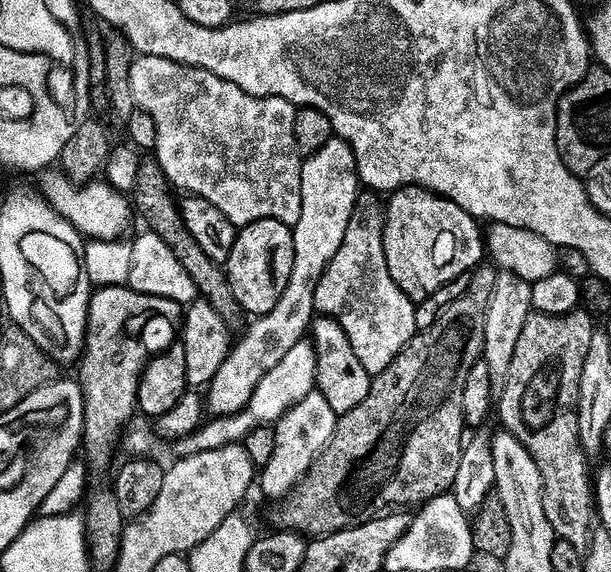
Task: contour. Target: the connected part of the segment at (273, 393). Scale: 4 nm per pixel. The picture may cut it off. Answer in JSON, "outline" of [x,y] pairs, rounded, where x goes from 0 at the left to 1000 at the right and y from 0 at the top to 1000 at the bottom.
{"outline":[[[504,598],[484,601],[455,635],[455,640],[429,661],[396,719],[352,729],[303,767],[290,769],[278,783],[285,794],[283,799],[300,801],[321,792],[336,792],[337,787],[363,785],[370,778],[398,774],[412,753],[450,743],[473,715],[516,684],[517,657],[522,650],[522,617],[516,607],[511,610],[509,605],[512,607]]]}

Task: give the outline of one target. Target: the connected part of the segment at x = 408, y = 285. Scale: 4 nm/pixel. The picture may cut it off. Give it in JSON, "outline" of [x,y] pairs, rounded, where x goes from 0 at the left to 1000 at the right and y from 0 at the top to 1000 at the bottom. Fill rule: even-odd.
{"outline":[[[655,329],[632,350],[628,372],[628,435],[632,465],[638,465],[638,486],[651,493],[651,507],[664,514],[679,533],[704,521],[723,500],[743,493],[753,481],[763,481],[786,467],[795,455],[795,413],[786,407],[787,393],[756,360],[702,336],[699,329]],[[727,427],[727,448],[714,448],[714,439]]]}

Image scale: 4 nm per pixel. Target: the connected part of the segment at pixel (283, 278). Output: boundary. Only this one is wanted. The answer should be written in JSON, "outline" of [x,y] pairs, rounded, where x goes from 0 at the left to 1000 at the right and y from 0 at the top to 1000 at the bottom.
{"outline":[[[424,385],[391,400],[370,474],[383,521],[409,554],[439,551],[455,535],[481,472],[481,413],[480,393],[453,385]]]}

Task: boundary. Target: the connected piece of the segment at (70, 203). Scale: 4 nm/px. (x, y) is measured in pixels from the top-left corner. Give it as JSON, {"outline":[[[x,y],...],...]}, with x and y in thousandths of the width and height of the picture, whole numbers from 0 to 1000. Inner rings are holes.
{"outline":[[[95,297],[70,304],[75,304],[69,311],[70,344],[98,378],[116,388],[133,414],[149,421],[191,421],[203,413],[200,409],[211,399],[216,378],[219,385],[219,364],[201,337],[164,315],[136,325],[123,323],[108,304]]]}

